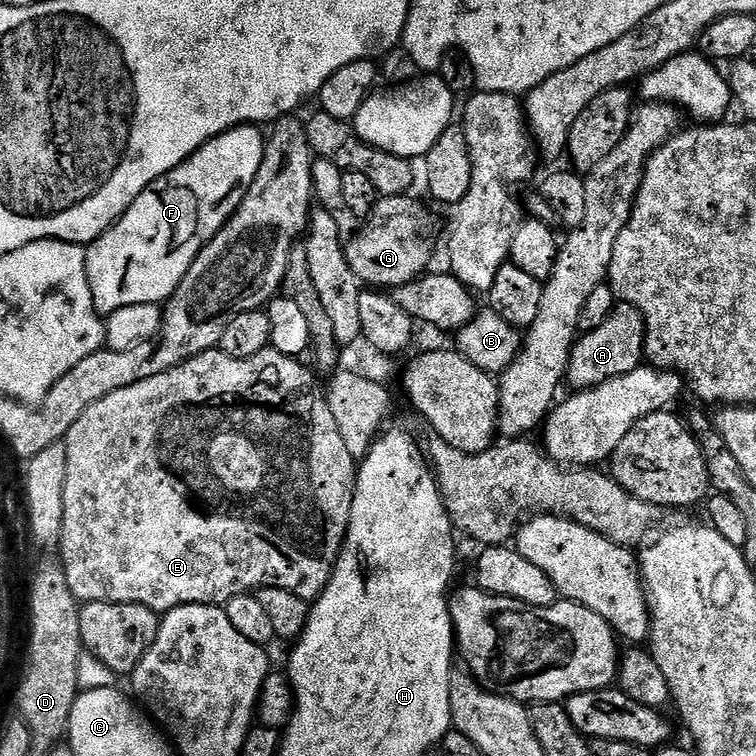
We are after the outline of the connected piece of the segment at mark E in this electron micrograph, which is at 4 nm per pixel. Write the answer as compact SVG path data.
M271 346L254 354L254 358L241 360L219 350L203 352L174 366L174 370L166 370L166 374L154 374L146 382L134 382L134 386L106 394L70 426L62 441L66 446L66 486L62 490L64 517L58 560L77 601L141 604L163 614L183 604L223 606L230 598L247 596L257 588L290 590L290 594L298 594L298 598L309 602L315 602L324 593L348 533L358 460L342 442L325 395L316 389L313 369L303 368L300 363L297 357L275 352Z

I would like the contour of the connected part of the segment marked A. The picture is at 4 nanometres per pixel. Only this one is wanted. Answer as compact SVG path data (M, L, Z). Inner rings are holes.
M623 302L617 303L616 307L613 308L612 313L608 315L608 320L606 322L602 322L602 326L598 326L594 330L590 330L589 332L583 333L577 339L576 343L572 345L572 360L568 364L568 374L566 377L567 387L572 387L572 390L583 390L585 388L593 388L594 386L598 386L602 382L606 382L610 378L618 378L622 374L630 374L630 370L634 370L635 368L641 367L642 361L644 360L644 315L641 314L638 309L634 306L630 306L629 304L625 304Z

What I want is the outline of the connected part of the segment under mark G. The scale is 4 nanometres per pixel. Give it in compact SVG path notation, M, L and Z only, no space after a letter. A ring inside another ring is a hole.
M407 195L377 199L371 216L363 221L356 235L347 241L344 256L350 264L350 270L354 270L354 274L360 279L361 285L371 286L376 290L395 290L429 271L428 263L432 260L432 224L428 221L427 210L408 199Z

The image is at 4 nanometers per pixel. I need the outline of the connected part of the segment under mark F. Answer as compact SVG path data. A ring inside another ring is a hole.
M241 124L239 128L231 128L206 142L191 158L142 190L119 220L87 245L86 278L90 282L97 312L107 314L122 306L139 304L163 305L170 299L174 290L178 290L182 278L186 278L186 270L190 270L194 258L212 241L214 234L222 230L250 190L264 157L266 136L260 132L263 131L259 127Z

